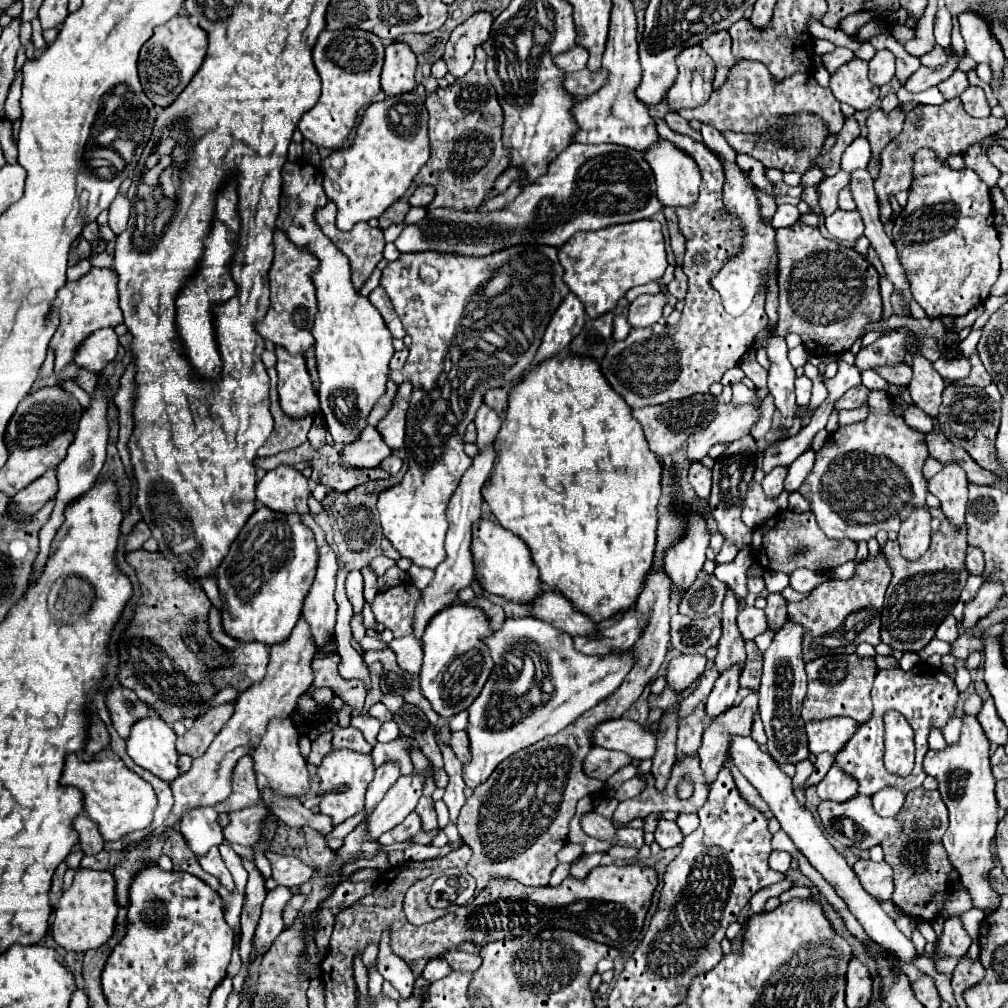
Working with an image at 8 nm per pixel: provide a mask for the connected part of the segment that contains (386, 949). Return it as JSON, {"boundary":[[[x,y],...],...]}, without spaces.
{"boundary":[[[385,930],[383,936],[381,936],[381,942],[379,942],[379,974],[389,980],[399,992],[403,998],[409,998],[411,996],[411,990],[413,990],[413,984],[415,984],[415,978],[409,970],[409,966],[391,952],[391,946],[389,946],[389,934],[391,930]]]}

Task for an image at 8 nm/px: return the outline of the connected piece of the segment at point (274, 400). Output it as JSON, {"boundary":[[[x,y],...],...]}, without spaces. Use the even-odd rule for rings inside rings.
{"boundary":[[[267,368],[267,374],[271,378],[271,408],[273,408],[271,414],[275,418],[275,428],[267,438],[267,442],[257,450],[257,456],[273,456],[283,450],[297,448],[307,440],[307,432],[313,424],[313,418],[293,420],[293,418],[287,418],[287,414],[283,414],[279,406],[279,394],[277,394],[277,372],[275,368]]]}

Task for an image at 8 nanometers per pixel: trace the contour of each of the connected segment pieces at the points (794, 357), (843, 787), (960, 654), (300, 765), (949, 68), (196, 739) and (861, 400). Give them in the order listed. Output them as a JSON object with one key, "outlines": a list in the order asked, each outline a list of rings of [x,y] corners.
{"outlines":[[[[803,344],[789,350],[789,361],[794,369],[802,367],[808,357],[808,352]]],[[[833,766],[827,776],[817,784],[817,794],[821,800],[833,800],[833,802],[847,802],[847,798],[857,796],[857,782],[855,778],[849,778],[839,770],[839,766]]],[[[965,632],[963,636],[959,636],[959,638],[951,644],[951,654],[953,654],[955,658],[967,658],[973,650],[983,648],[981,644],[983,644],[983,642],[977,640],[977,638],[973,638],[971,632]]],[[[273,718],[267,724],[267,732],[261,736],[261,742],[251,750],[251,758],[253,758],[253,770],[257,776],[257,786],[263,788],[271,788],[279,794],[287,794],[297,798],[301,792],[307,790],[309,786],[309,772],[307,772],[307,762],[299,752],[297,746],[297,738],[299,732],[293,726],[291,718]]],[[[949,46],[949,50],[953,52],[947,62],[943,66],[933,66],[933,68],[925,68],[921,66],[905,84],[905,88],[909,92],[923,92],[931,86],[937,86],[939,82],[947,80],[955,70],[957,70],[957,64],[959,64],[959,54],[953,50],[953,46]]],[[[223,704],[213,710],[207,710],[203,718],[197,718],[193,728],[189,728],[181,738],[177,738],[177,752],[187,754],[191,758],[203,756],[209,744],[215,740],[219,730],[227,724],[233,714],[233,704]]],[[[859,384],[857,388],[847,390],[847,394],[835,404],[835,408],[839,408],[839,410],[845,410],[845,408],[859,408],[859,406],[867,404],[867,396],[869,396],[869,390],[867,390],[863,384]]]]}

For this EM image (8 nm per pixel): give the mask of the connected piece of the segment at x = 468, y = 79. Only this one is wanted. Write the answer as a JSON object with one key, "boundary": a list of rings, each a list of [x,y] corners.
{"boundary":[[[483,48],[475,50],[475,64],[473,68],[463,76],[457,78],[455,84],[447,88],[439,88],[437,92],[429,94],[425,106],[429,110],[429,140],[431,140],[431,158],[419,170],[415,176],[417,184],[431,184],[437,188],[435,200],[431,202],[431,208],[437,206],[455,206],[455,208],[467,208],[479,204],[485,194],[491,188],[491,182],[507,170],[511,162],[507,162],[507,148],[503,146],[503,110],[499,106],[499,98],[495,94],[495,88],[491,86],[491,80],[485,74],[485,52]]]}

